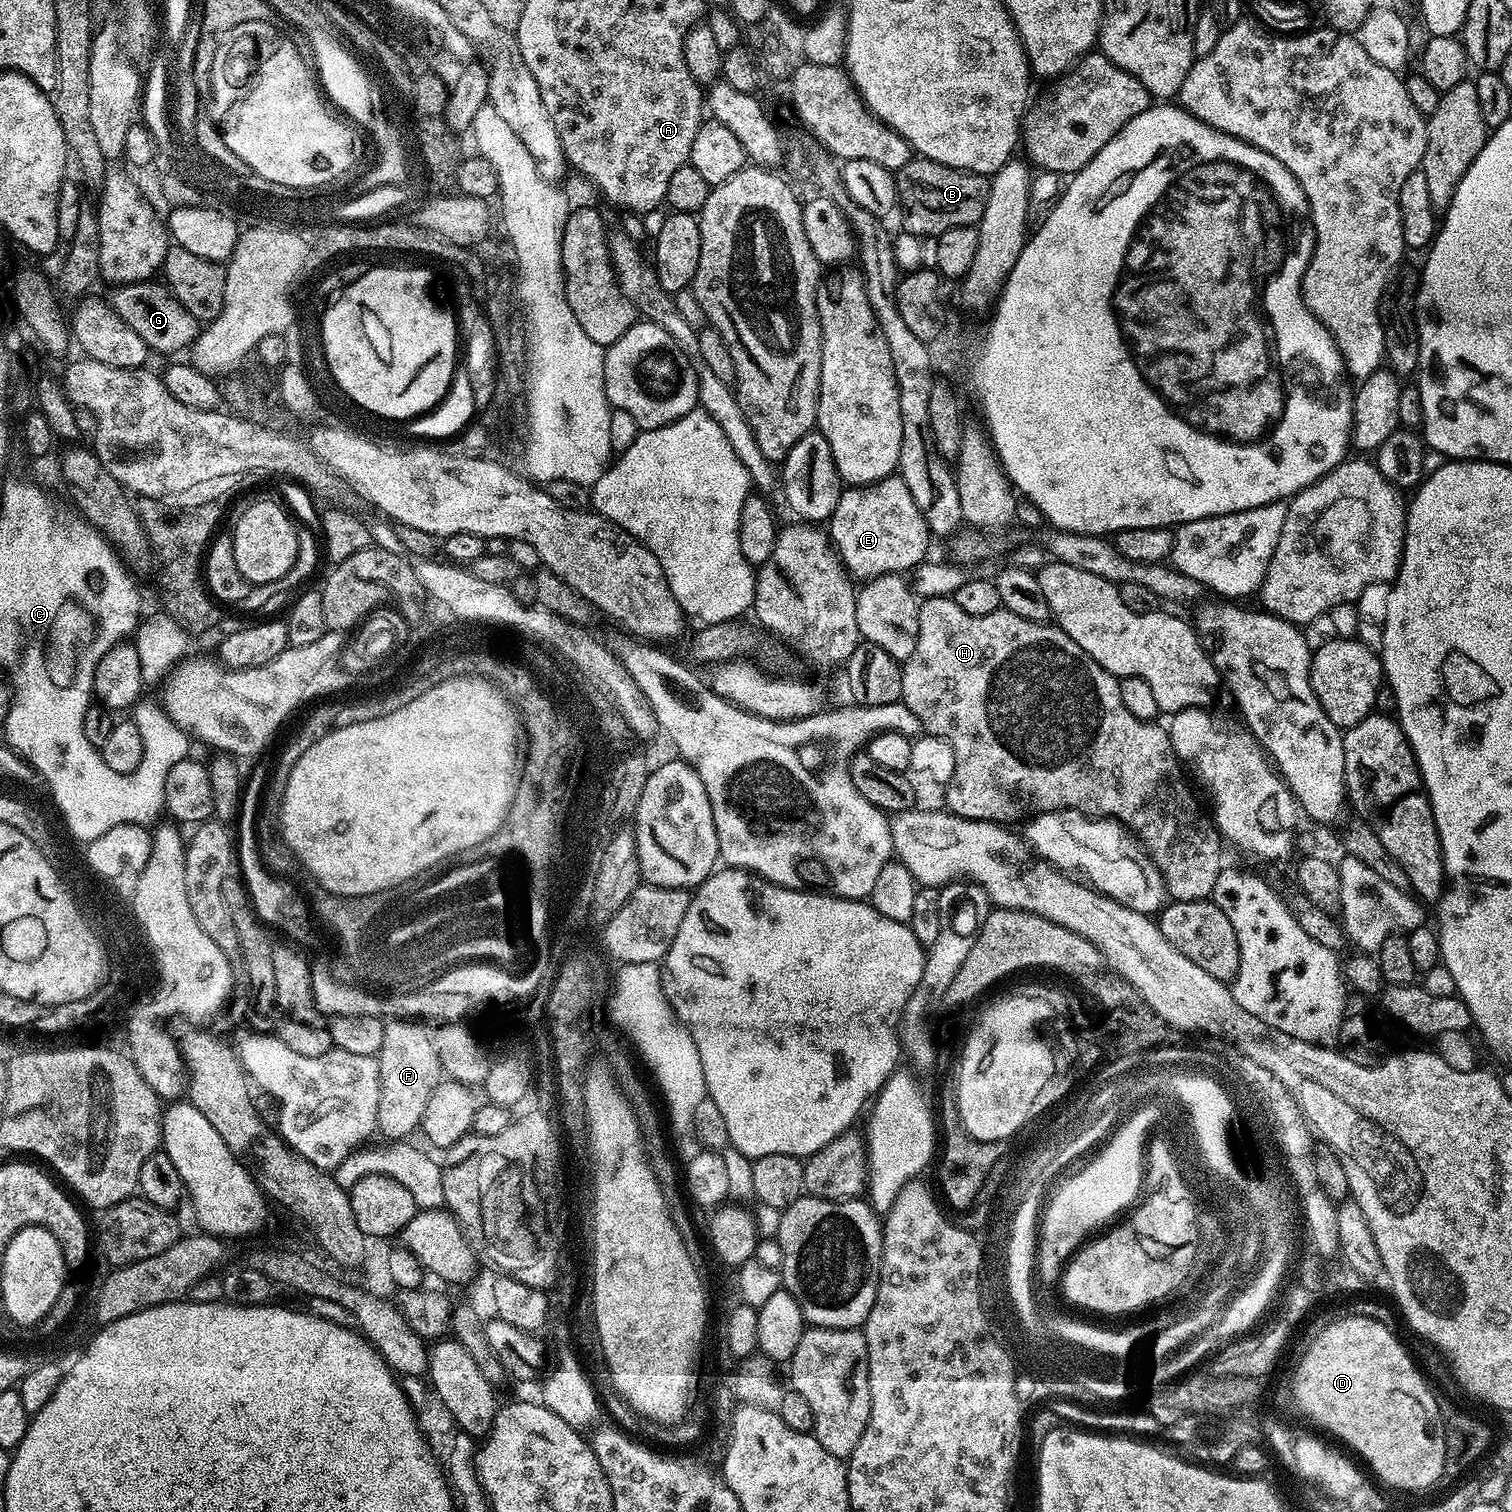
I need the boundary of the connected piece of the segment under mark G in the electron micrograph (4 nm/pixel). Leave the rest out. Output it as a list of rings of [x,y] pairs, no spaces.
[[[155,279],[144,280],[140,284],[125,284],[117,287],[113,296],[110,296],[112,309],[118,314],[118,318],[122,318],[122,322],[126,322],[126,326],[130,326],[130,330],[134,330],[134,334],[138,334],[138,338],[142,338],[142,342],[153,353],[156,352],[180,352],[191,349],[192,343],[200,335],[202,329],[201,321],[194,318],[194,314],[190,314],[190,310],[186,310],[186,306],[182,306],[182,302],[178,302],[178,298],[174,298],[174,294],[168,289],[167,283],[159,282],[156,284]]]

